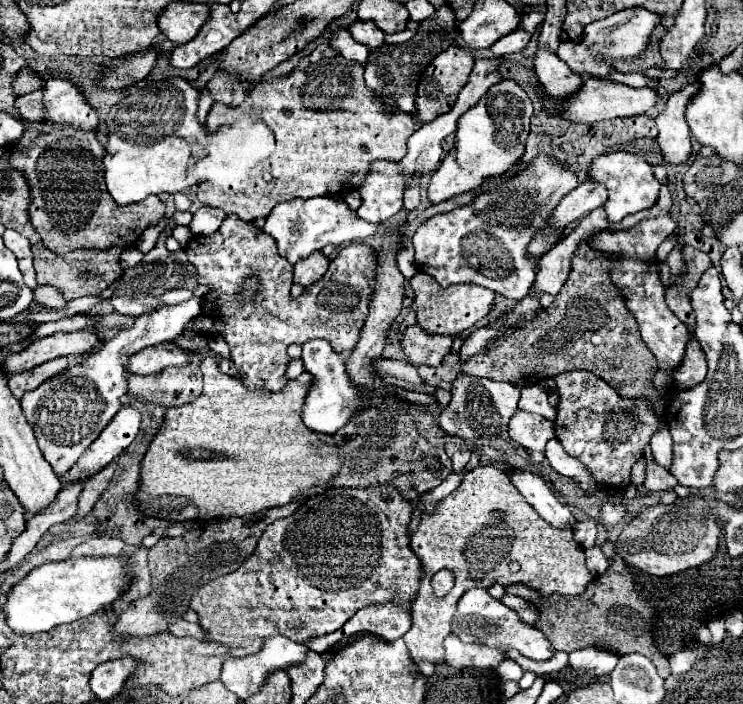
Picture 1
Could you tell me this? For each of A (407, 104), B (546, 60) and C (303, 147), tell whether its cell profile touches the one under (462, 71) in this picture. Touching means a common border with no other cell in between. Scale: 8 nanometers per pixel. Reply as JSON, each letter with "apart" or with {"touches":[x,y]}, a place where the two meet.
{"A":{"touches":[423,74]},"B":"apart","C":{"touches":[416,119]}}

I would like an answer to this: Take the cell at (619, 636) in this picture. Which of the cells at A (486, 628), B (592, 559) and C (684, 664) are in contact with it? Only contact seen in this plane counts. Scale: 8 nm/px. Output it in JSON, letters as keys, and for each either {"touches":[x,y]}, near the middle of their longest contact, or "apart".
{"A":{"touches":[545,637]},"B":{"touches":[603,570]},"C":{"touches":[668,666]}}

